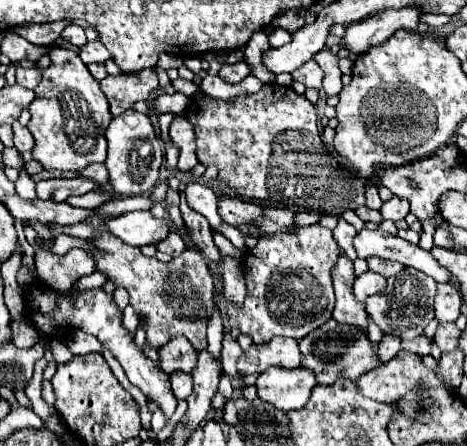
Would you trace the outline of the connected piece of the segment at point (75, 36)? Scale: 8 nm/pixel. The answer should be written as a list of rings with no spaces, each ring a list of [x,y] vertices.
[[[68,25],[68,27],[64,27],[62,37],[64,37],[66,41],[70,41],[72,45],[76,45],[76,47],[86,45],[86,35],[84,35],[84,29],[82,29],[82,27],[78,27],[78,25]]]

